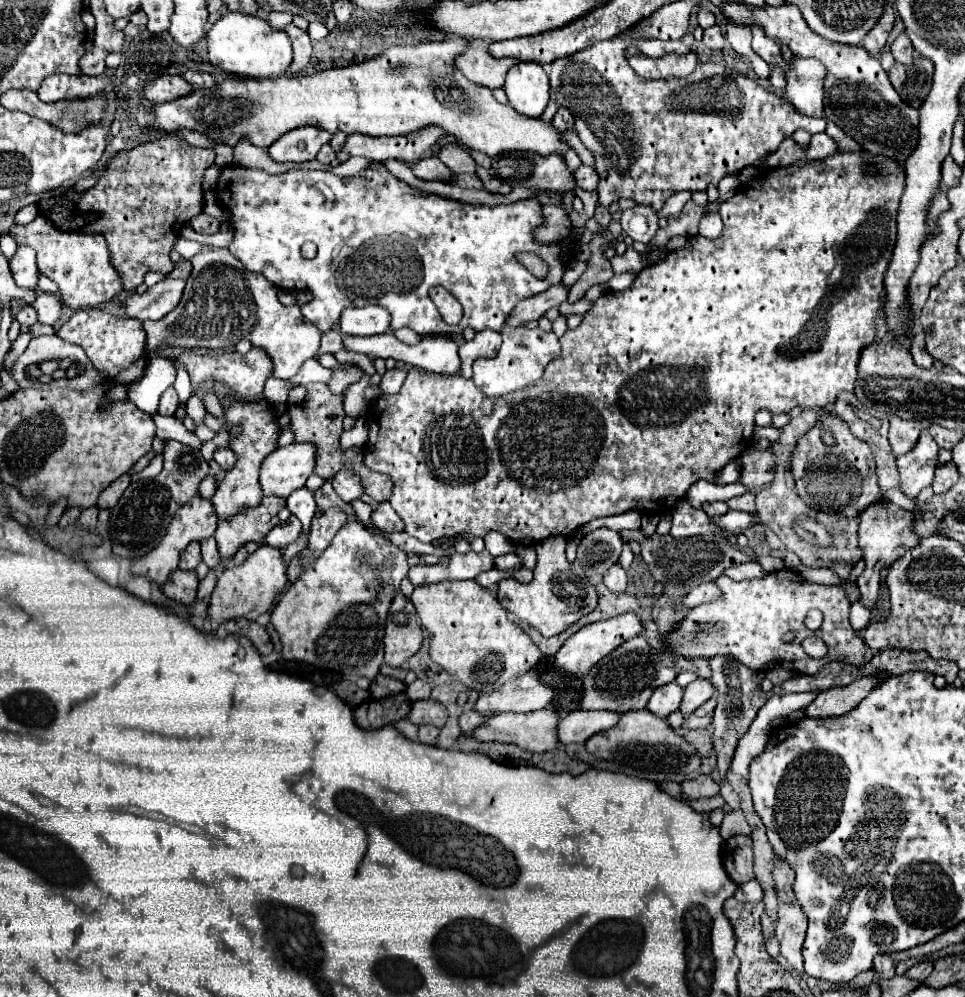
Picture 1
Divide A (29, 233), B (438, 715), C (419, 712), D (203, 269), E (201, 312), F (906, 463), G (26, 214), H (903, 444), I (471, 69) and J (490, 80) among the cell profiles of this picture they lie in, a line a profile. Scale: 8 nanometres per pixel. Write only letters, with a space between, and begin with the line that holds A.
A
B C
D E
F
G
H
I J

